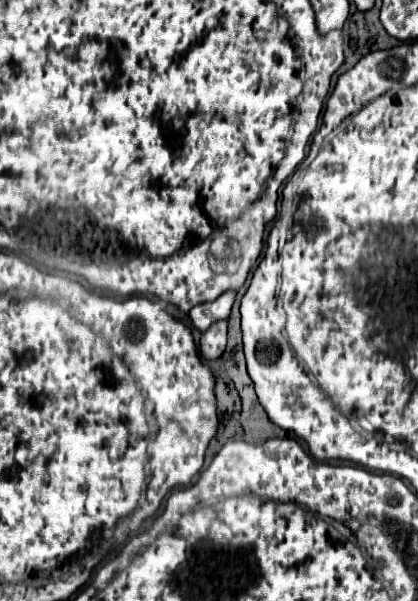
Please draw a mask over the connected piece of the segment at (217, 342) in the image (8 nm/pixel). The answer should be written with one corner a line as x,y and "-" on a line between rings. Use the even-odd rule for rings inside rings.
226,322
212,324
200,338
200,354
206,360
216,360
226,348

